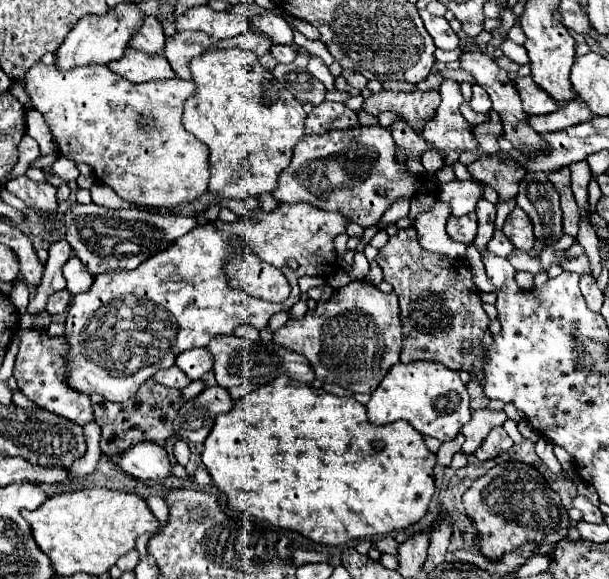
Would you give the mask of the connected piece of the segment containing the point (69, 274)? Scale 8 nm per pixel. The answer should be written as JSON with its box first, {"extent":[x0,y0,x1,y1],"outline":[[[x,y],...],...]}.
{"extent":[63,254,93,294],"outline":[[[73,254],[65,266],[63,266],[63,276],[67,280],[67,290],[73,294],[81,294],[87,292],[93,284],[93,274],[89,274],[89,270],[85,268],[85,264],[81,264],[81,260]]]}

